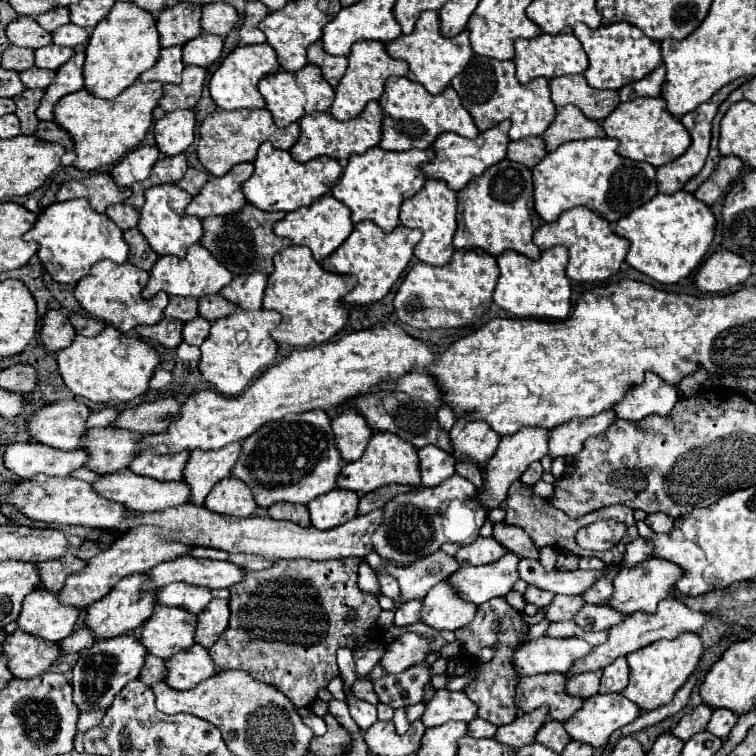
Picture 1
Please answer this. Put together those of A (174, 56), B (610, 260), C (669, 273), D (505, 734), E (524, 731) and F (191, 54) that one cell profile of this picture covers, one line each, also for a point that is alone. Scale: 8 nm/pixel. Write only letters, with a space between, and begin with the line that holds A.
A
B
C
D E
F

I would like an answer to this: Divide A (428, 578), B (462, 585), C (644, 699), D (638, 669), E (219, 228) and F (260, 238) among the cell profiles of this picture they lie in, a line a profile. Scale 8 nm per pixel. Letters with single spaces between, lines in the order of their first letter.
A
B
C D
E F

